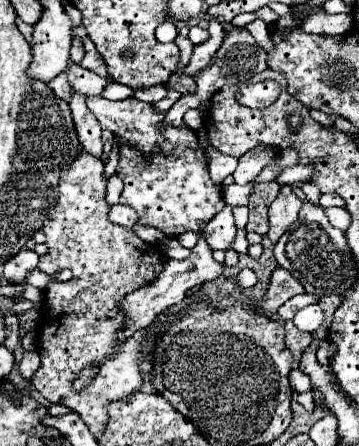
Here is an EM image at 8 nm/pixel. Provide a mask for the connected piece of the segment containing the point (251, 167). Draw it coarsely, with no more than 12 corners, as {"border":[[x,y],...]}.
{"border":[[259,145],[241,155],[233,173],[237,185],[251,183],[273,163],[279,149]]}

